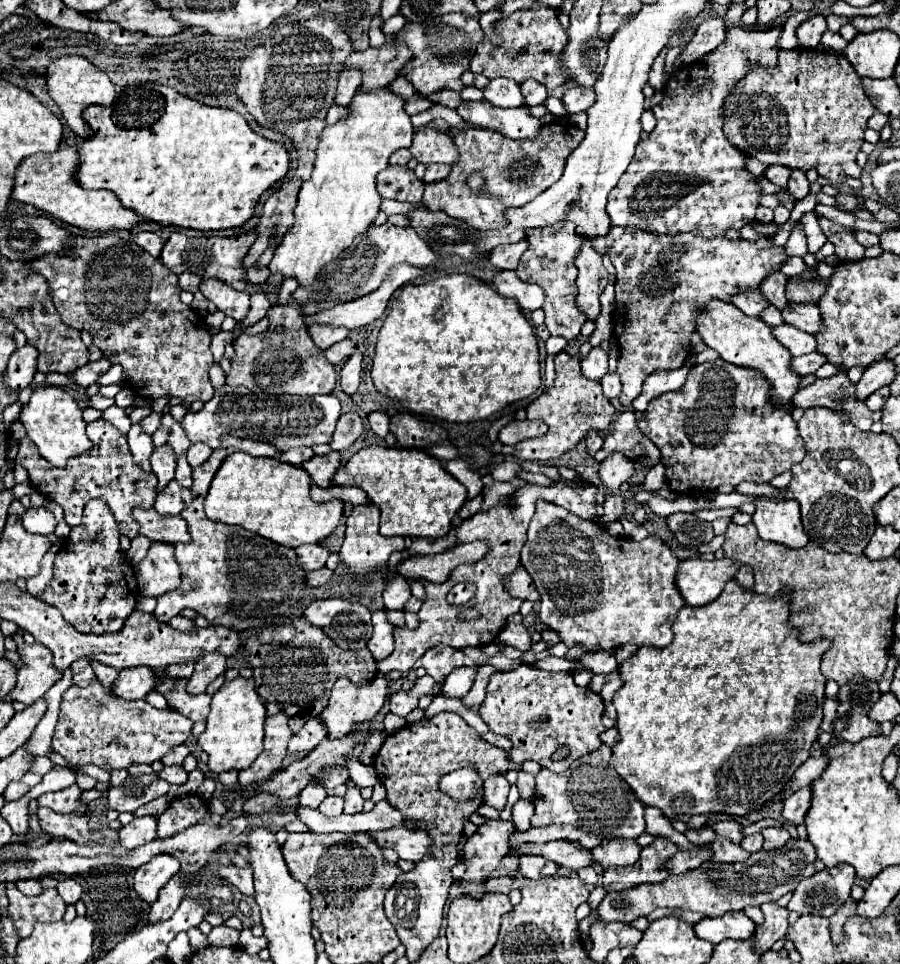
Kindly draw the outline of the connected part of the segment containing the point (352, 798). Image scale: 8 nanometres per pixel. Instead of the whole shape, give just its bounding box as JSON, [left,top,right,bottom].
[344,785,364,815]

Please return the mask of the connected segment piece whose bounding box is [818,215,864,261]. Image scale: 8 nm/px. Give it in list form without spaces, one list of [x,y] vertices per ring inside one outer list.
[[[818,215],[818,221],[820,221],[820,227],[822,227],[824,235],[828,237],[828,241],[836,247],[836,257],[840,261],[860,261],[860,259],[864,259],[864,247],[854,239],[850,227],[832,223],[830,219],[820,217],[820,215]]]

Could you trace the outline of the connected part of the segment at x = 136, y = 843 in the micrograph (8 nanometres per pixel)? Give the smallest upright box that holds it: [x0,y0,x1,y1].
[120,817,158,849]

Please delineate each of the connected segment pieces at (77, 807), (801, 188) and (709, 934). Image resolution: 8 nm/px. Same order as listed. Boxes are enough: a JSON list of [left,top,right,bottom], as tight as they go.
[[38,785,90,815],[788,169,810,199],[694,911,756,945]]

